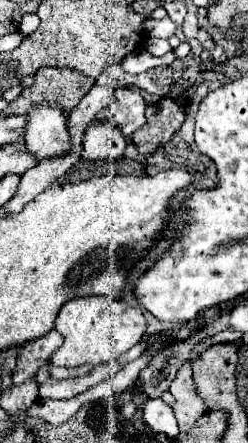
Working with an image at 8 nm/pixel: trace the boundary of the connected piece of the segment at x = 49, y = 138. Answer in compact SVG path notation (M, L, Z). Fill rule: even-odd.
M38 103L36 107L32 107L28 111L24 133L26 133L26 147L32 155L36 155L36 161L64 155L70 151L70 147L68 147L70 141L68 141L68 131L66 131L66 113L60 111L60 107L56 107L56 105Z

